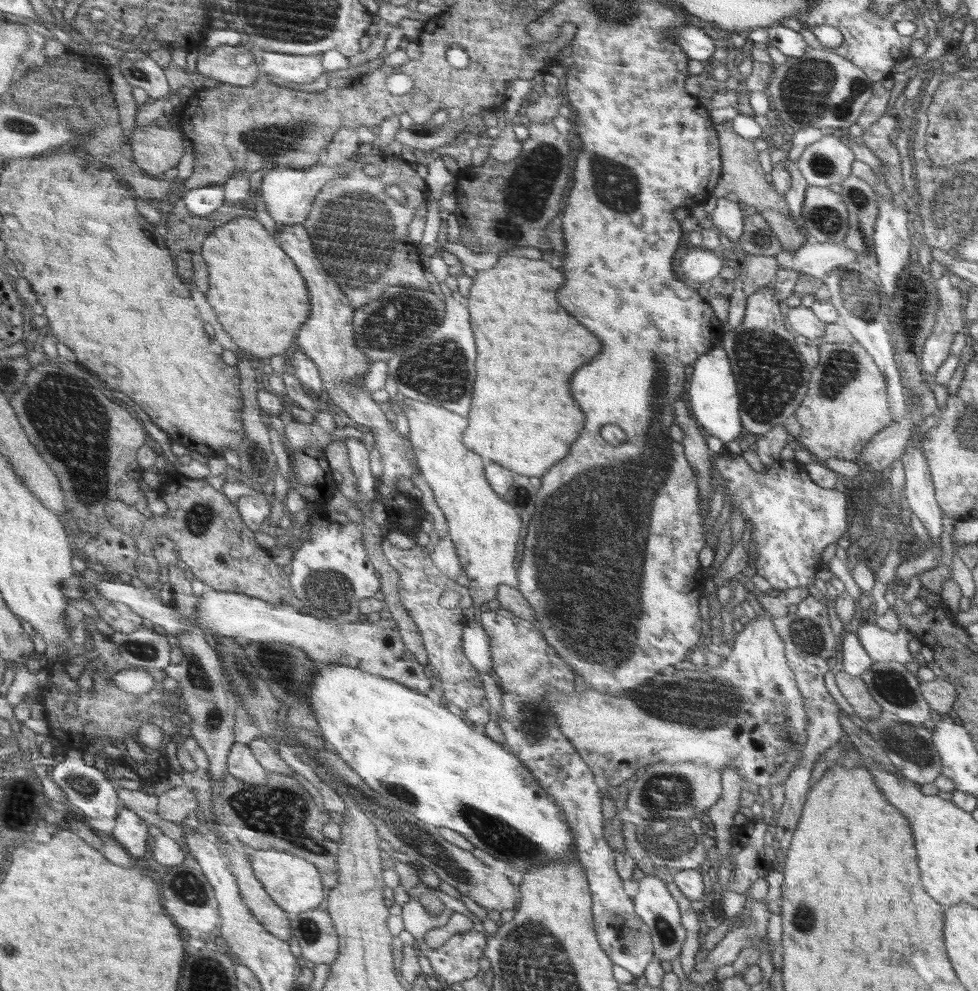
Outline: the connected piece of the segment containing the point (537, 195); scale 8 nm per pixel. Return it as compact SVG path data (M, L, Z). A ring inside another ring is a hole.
M552 121L546 124L531 122L528 129L529 137L521 141L521 154L508 162L496 161L489 156L480 166L480 178L478 178L478 166L472 166L474 178L467 182L454 168L455 189L450 194L458 200L459 204L459 208L454 212L459 222L459 241L472 252L494 253L501 256L500 252L524 248L522 234L532 236L532 240L538 240L544 234L547 224L560 212L560 198L568 188L568 174L570 174L570 166L568 166L570 156L568 156L566 140L562 134L558 134Z

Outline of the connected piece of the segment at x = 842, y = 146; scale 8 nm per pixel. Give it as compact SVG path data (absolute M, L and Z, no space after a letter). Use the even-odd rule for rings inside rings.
M823 132L802 151L796 163L808 186L828 187L849 177L854 160L853 150L840 135Z

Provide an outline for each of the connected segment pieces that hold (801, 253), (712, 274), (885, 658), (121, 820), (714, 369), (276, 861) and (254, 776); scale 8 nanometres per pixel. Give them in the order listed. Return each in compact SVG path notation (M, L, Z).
M812 236L795 252L783 249L775 257L780 269L795 270L802 277L819 282L835 268L854 264L857 260L856 252L843 242L823 243Z
M690 247L682 258L684 276L700 284L716 278L723 267L720 258L710 249Z
M863 623L856 633L863 649L873 661L888 662L894 660L902 664L914 661L908 642L914 637L906 628L901 628L896 633L880 629L876 623Z
M122 807L119 812L116 828L110 836L120 841L139 860L141 860L143 856L146 856L149 846L153 844L149 822L142 815L125 807Z
M722 344L714 347L709 353L704 353L694 363L694 370L688 386L688 402L692 410L692 416L701 428L711 436L722 440L726 445L734 440L743 426L738 416L738 392L736 392L736 381L731 364Z
M257 850L249 855L249 863L252 864L254 877L260 881L270 899L288 914L314 910L324 900L324 886L320 884L321 872L313 863L298 858L298 855L283 850Z
M236 743L229 756L229 770L249 785L261 785L266 782L268 771L257 761L247 744Z

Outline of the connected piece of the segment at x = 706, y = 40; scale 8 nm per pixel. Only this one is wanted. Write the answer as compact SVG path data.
M686 26L682 30L667 33L675 40L676 46L681 46L688 58L697 61L708 61L718 43L712 40L705 30L695 26Z

